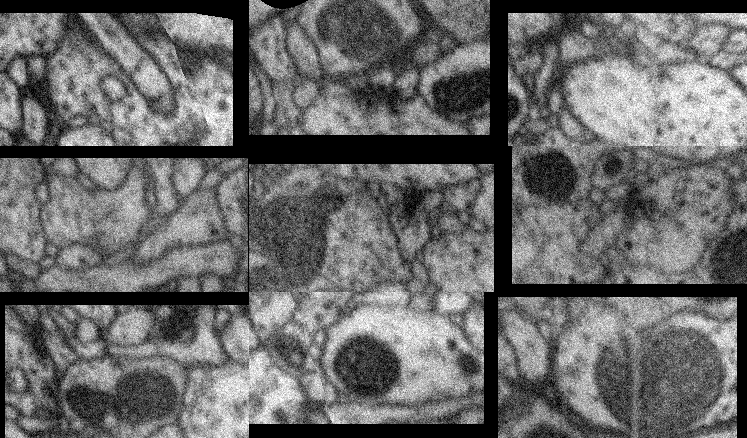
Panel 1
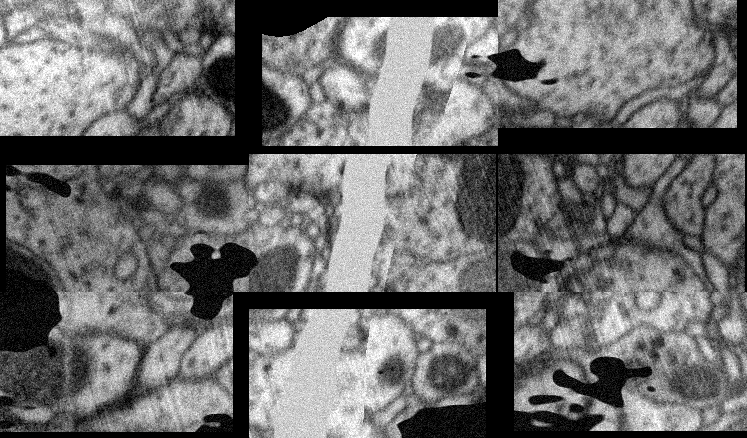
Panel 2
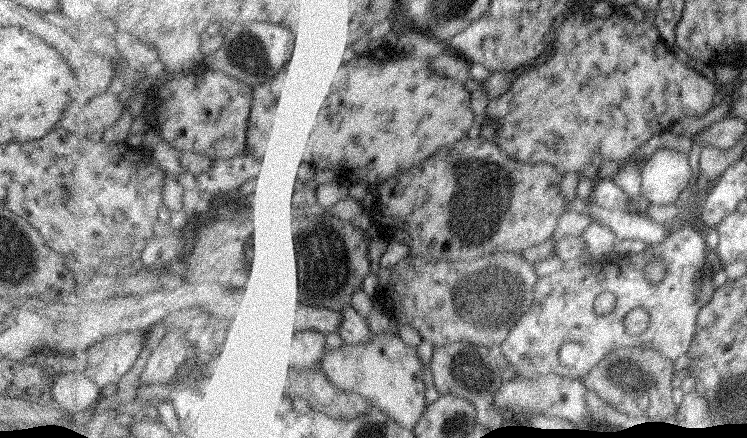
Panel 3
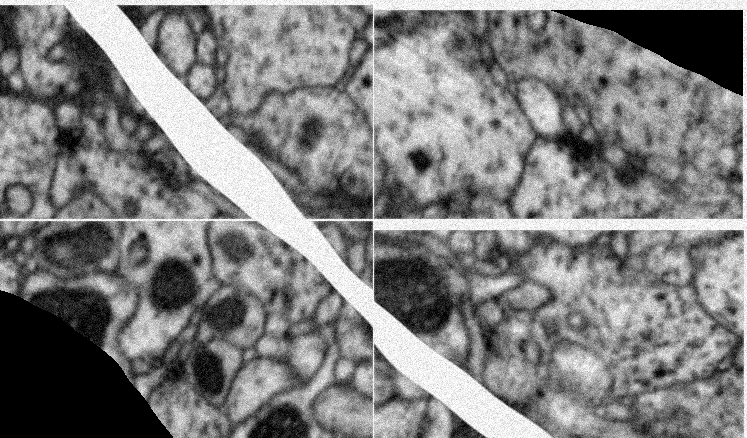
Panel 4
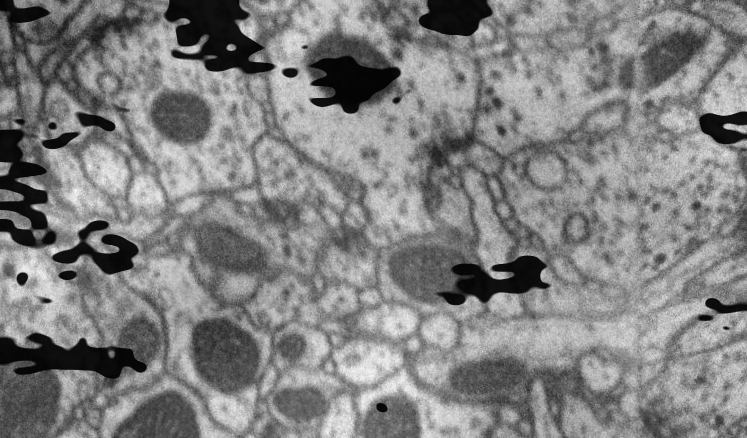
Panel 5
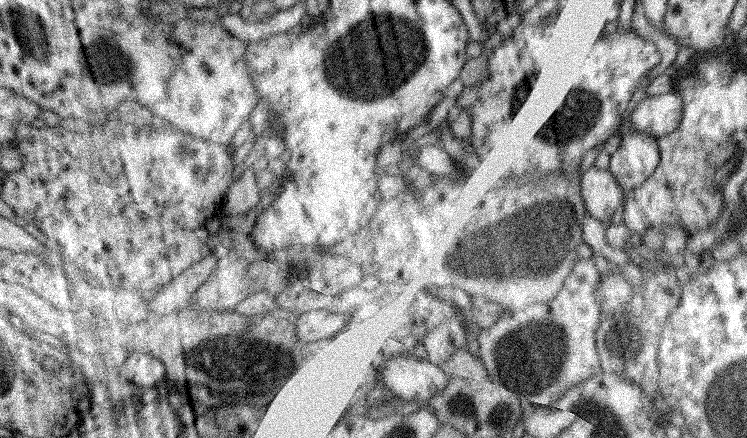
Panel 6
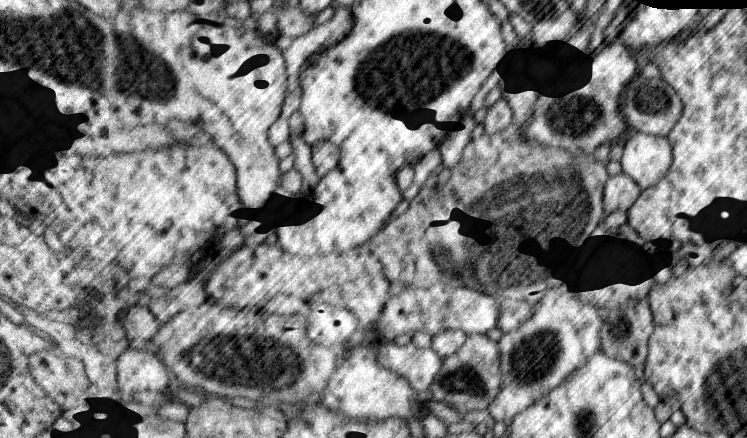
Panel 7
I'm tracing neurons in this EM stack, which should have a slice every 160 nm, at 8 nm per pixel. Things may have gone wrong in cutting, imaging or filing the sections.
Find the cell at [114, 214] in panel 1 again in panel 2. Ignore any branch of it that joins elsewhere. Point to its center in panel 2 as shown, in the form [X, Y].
[684, 203]

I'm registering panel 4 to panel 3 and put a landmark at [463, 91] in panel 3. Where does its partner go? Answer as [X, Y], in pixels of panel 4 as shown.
[378, 64]

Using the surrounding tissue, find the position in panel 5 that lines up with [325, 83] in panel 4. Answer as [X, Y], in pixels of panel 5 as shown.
[259, 137]

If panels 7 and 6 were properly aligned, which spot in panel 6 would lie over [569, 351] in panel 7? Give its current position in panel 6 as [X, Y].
[576, 357]

